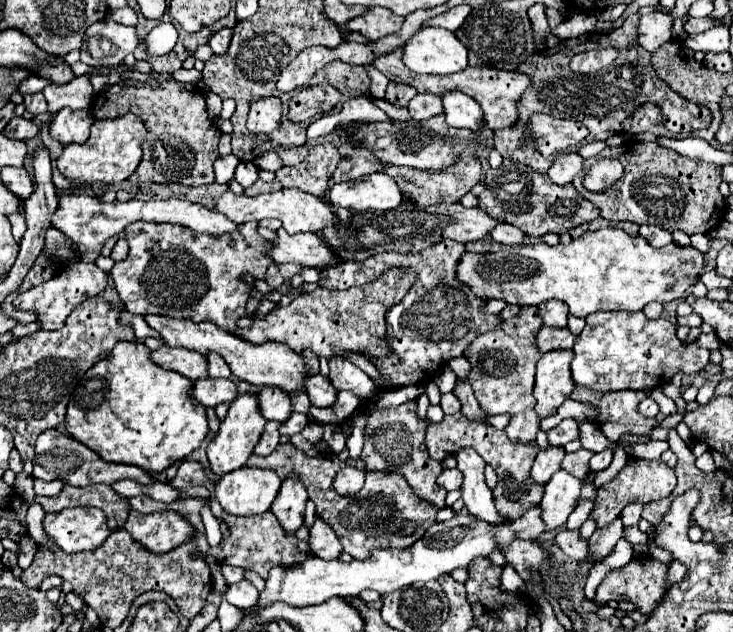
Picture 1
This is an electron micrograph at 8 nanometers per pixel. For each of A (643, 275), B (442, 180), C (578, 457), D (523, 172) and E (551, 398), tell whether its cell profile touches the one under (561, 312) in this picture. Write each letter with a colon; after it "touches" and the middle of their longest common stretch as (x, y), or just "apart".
A: touches (559, 300)
B: apart
C: apart
D: apart
E: apart

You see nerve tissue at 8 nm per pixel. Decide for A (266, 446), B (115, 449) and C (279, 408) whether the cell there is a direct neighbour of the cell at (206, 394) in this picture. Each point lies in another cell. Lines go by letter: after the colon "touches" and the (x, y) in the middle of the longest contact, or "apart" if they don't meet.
A: apart
B: touches (196, 398)
C: apart

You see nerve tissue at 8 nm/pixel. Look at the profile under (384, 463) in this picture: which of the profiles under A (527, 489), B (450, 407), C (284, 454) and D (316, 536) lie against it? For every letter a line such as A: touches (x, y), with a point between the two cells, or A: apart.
A: touches (426, 447)
B: apart
C: touches (404, 479)
D: apart

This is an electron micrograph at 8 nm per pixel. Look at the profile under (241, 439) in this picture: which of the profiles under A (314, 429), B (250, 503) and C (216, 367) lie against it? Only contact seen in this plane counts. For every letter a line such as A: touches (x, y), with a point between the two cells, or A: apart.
A: apart
B: touches (231, 471)
C: apart

